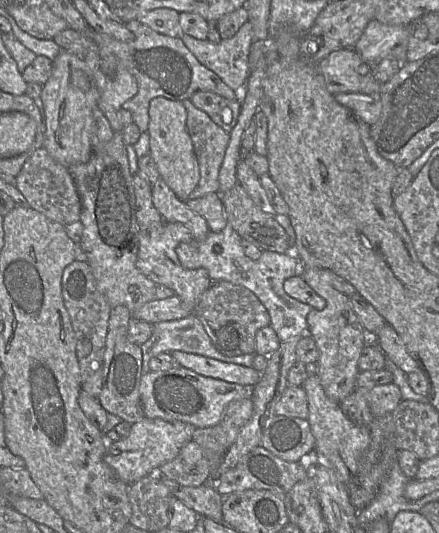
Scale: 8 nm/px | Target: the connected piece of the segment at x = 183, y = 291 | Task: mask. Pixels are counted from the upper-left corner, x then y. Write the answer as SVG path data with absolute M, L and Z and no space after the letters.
M163 222L156 229L139 231L139 249L136 267L156 285L172 289L186 307L192 310L193 314L199 299L210 288L213 281L210 279L206 269L186 269L181 265L176 254L176 248L180 243L192 240L193 237L190 229L179 222Z

